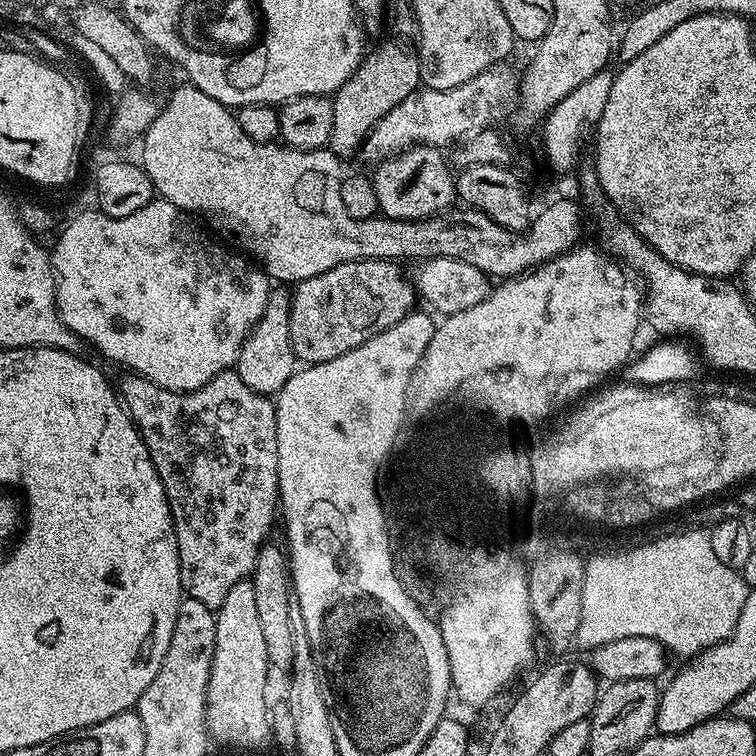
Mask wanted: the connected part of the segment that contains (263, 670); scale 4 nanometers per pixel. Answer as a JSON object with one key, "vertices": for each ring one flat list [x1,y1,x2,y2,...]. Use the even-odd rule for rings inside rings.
{"vertices":[[251,579,238,582,226,602,216,612,216,645,214,658,210,666,210,682,206,694,206,726,213,745,221,744,224,748,260,748,270,740,270,700,264,697,268,688,270,665,266,654,266,641,262,635,262,625,258,619,258,609,254,586]]}

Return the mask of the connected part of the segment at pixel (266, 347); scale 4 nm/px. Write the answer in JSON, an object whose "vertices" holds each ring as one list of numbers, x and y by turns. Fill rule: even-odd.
{"vertices":[[273,291,268,297,262,318,244,339,240,357,234,365,235,372,242,378,242,382,246,382,246,386,250,386,250,390,261,392,269,398,275,397,298,370,298,361,290,342,291,309,289,293]]}

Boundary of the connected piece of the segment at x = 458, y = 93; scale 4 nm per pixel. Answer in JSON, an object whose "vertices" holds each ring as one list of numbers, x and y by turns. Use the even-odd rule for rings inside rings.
{"vertices":[[493,66,482,74,470,78,462,86,450,90,424,88,406,97,394,106,372,128,362,147,362,156,376,166,381,161,391,160,404,154,411,144,452,144,467,140,487,128,493,127,500,111,518,96,518,76,508,66]]}

